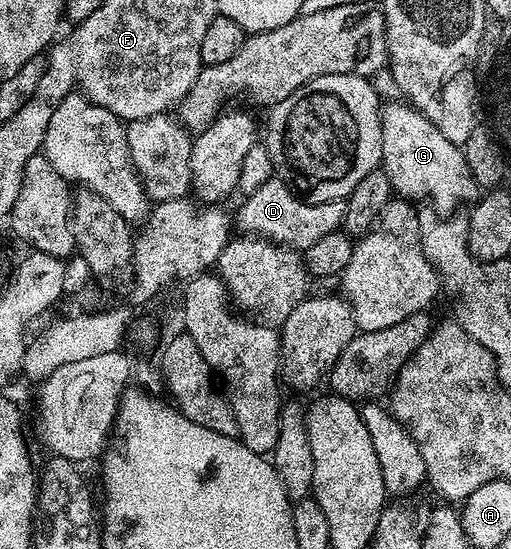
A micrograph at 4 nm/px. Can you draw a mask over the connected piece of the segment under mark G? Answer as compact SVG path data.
M399 102L400 104L388 104L385 103L380 110L380 121L382 122L382 154L380 155L380 163L382 165L382 170L386 174L386 178L392 184L393 193L397 197L403 198L409 202L417 202L416 200L424 200L420 202L427 202L431 207L435 208L437 212L441 214L452 214L465 204L465 206L471 205L473 201L477 199L478 189L474 178L470 174L470 166L466 166L466 158L464 157L464 150L461 145L455 144L454 142L449 142L448 139L443 136L443 134L438 134L438 130L435 126L430 123L429 120L425 118L420 111L413 108L411 104L407 102Z

